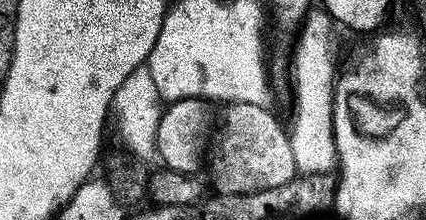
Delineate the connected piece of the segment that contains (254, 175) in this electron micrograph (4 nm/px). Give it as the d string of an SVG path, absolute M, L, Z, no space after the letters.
M232 103L222 115L222 124L217 124L208 148L208 167L210 163L210 179L214 182L214 191L224 195L252 195L276 189L280 185L290 183L296 177L292 147L287 132L282 131L280 124L274 120L269 106L261 103Z

